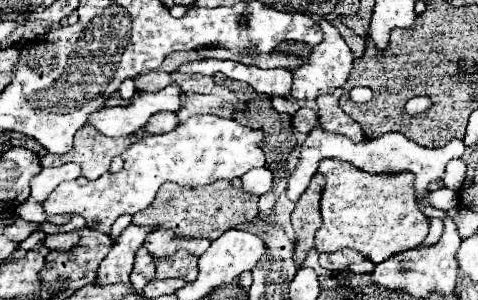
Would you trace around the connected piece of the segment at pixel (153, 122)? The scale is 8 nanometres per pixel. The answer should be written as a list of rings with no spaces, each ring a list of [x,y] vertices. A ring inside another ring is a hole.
[[[161,111],[161,113],[155,113],[147,121],[145,133],[165,133],[165,131],[175,129],[175,127],[177,127],[177,115],[169,113],[169,111]]]

